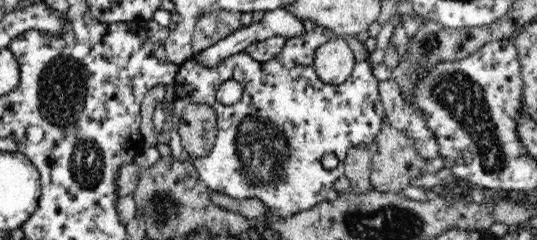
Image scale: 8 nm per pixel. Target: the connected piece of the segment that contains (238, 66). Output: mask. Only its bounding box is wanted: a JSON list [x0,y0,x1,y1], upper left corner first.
[163,18,385,222]

